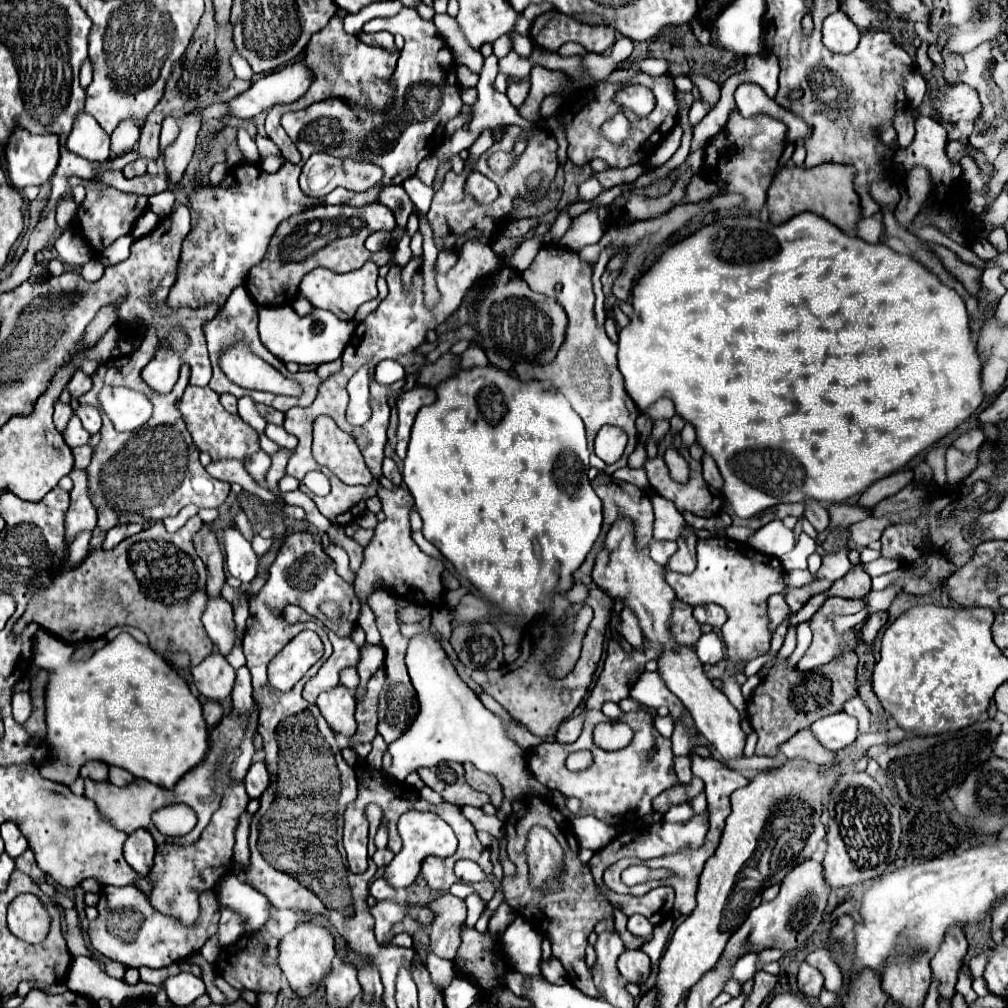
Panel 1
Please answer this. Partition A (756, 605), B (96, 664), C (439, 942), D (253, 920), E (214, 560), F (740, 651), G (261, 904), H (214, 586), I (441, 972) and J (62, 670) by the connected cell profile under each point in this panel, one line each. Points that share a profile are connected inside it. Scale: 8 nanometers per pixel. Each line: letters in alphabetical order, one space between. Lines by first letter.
A F
B J
C
D G
E H
I

